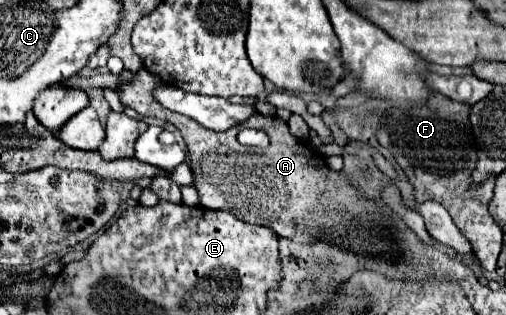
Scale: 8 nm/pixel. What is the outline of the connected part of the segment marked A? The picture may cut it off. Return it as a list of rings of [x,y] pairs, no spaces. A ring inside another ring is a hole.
[[[141,69],[137,71],[135,81],[121,83],[117,93],[121,103],[135,109],[139,115],[169,121],[181,131],[187,145],[199,203],[203,207],[229,211],[245,223],[265,225],[279,237],[291,239],[295,243],[325,241],[357,255],[383,255],[385,261],[399,259],[399,243],[389,233],[393,227],[383,221],[383,211],[373,201],[365,199],[343,173],[331,171],[325,163],[325,157],[317,149],[311,145],[307,147],[307,141],[293,137],[283,119],[277,115],[265,117],[255,113],[243,125],[231,127],[229,131],[205,131],[205,127],[193,123],[189,117],[161,107],[151,95],[157,85],[159,77]],[[247,127],[263,129],[271,139],[269,147],[261,149],[241,145],[237,141],[237,133]]]

